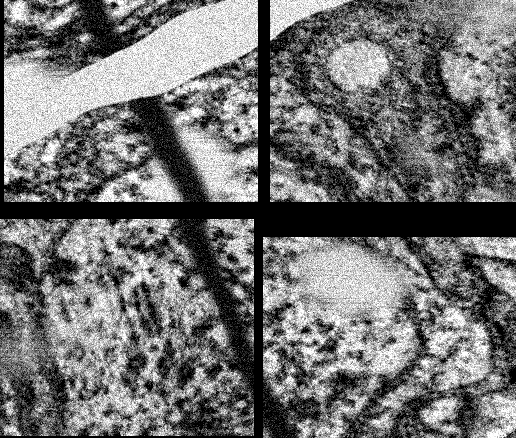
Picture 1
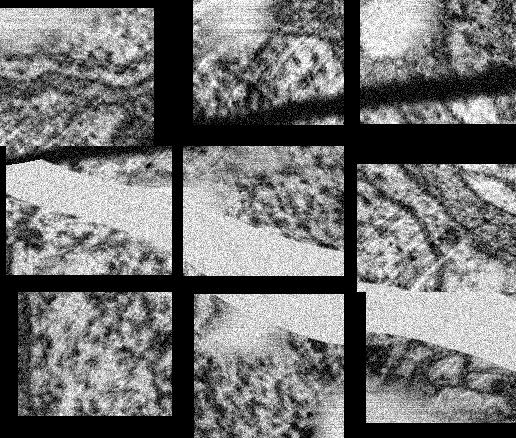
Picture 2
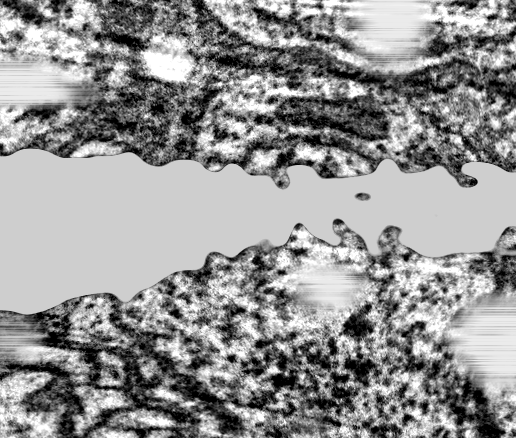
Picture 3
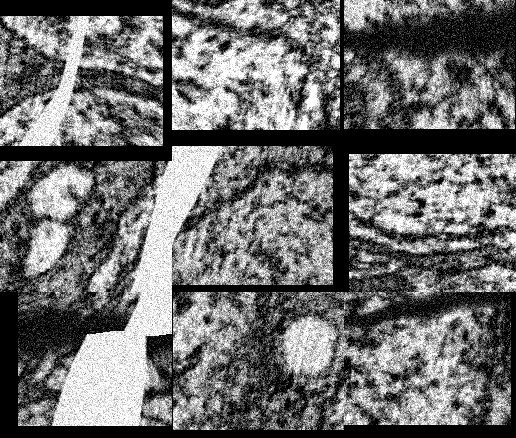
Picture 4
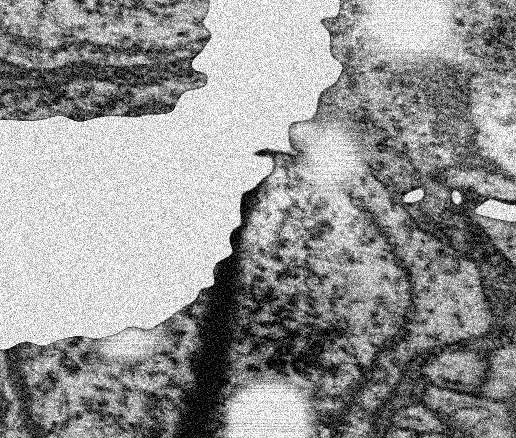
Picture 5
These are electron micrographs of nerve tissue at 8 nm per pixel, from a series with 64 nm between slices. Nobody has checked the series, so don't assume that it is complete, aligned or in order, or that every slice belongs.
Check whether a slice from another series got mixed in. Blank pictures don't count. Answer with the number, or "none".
none

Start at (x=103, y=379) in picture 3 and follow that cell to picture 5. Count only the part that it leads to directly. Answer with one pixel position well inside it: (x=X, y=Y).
(x=460, y=372)

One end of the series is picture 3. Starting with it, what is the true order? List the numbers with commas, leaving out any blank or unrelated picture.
3, 4, 2, 1, 5

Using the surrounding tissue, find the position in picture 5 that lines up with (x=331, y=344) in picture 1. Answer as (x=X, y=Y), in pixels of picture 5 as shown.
(x=316, y=290)

